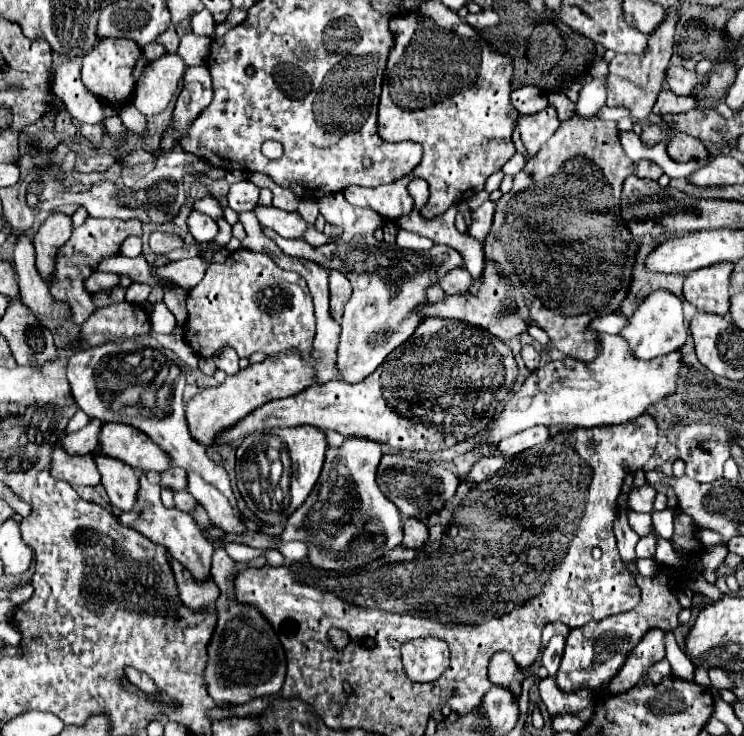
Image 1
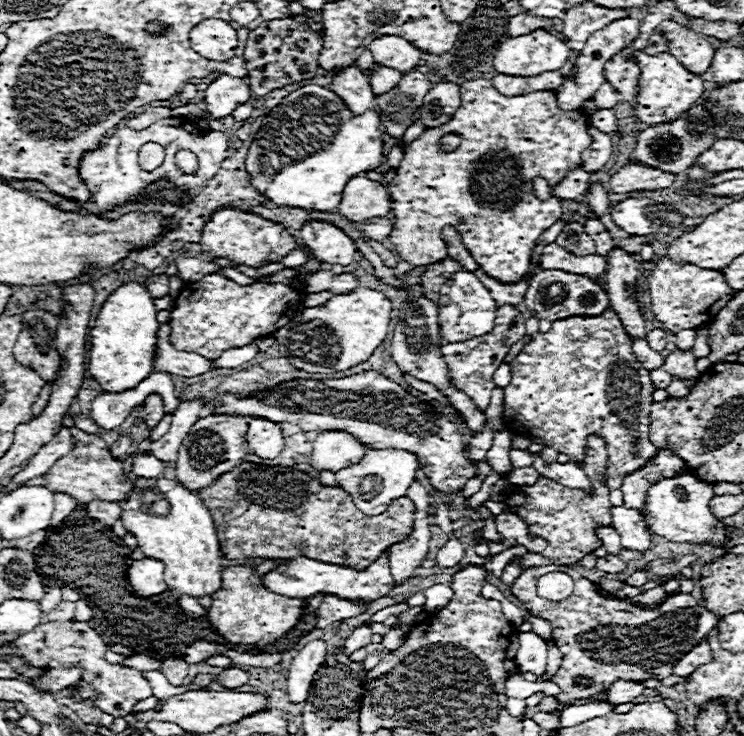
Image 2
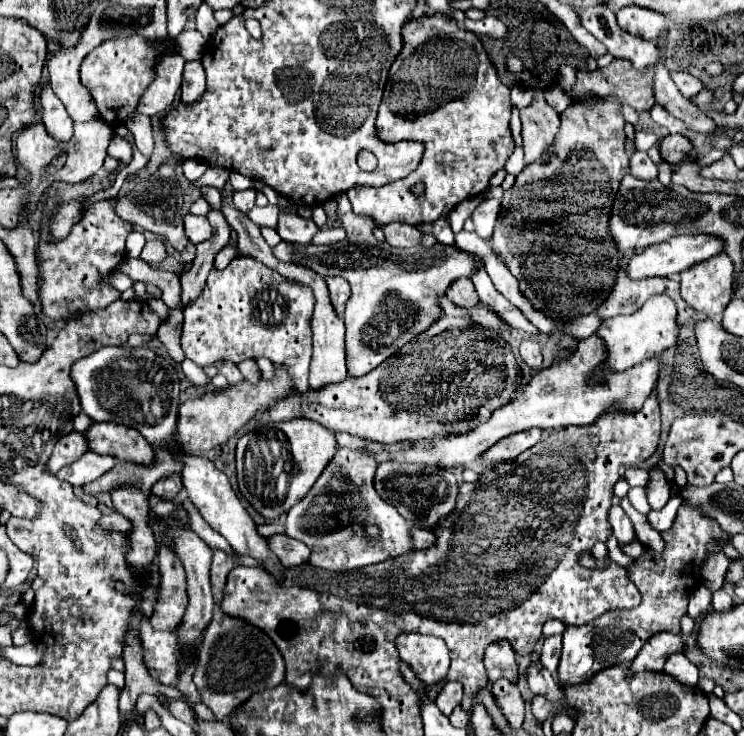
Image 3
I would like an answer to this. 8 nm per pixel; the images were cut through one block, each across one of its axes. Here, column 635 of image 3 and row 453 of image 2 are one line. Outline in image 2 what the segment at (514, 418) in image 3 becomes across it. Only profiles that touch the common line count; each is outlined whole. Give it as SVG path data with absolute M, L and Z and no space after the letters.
M370 450L364 454L360 464L352 464L340 472L336 472L336 482L340 488L344 488L352 498L356 508L368 516L382 514L386 506L390 506L396 498L406 496L406 490L412 486L416 480L416 470L418 470L418 460L414 454L406 450Z

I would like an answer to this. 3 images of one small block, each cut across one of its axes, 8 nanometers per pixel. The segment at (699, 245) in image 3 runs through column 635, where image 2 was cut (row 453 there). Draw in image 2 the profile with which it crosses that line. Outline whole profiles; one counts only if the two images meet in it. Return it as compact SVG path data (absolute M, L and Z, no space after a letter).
M252 418L248 428L248 444L260 458L276 458L284 448L282 428L266 418Z

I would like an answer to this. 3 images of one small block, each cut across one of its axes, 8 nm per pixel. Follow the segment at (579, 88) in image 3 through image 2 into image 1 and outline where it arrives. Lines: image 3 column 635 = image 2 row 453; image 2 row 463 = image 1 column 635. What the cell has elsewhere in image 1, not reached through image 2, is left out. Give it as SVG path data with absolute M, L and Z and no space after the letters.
M670 12L670 16L656 28L656 32L650 36L650 48L646 50L646 56L630 56L630 54L614 56L614 60L608 64L608 76L606 76L606 90L608 90L606 106L624 106L632 112L634 120L646 120L650 116L656 98L662 90L662 82L672 56L676 20L678 12Z

